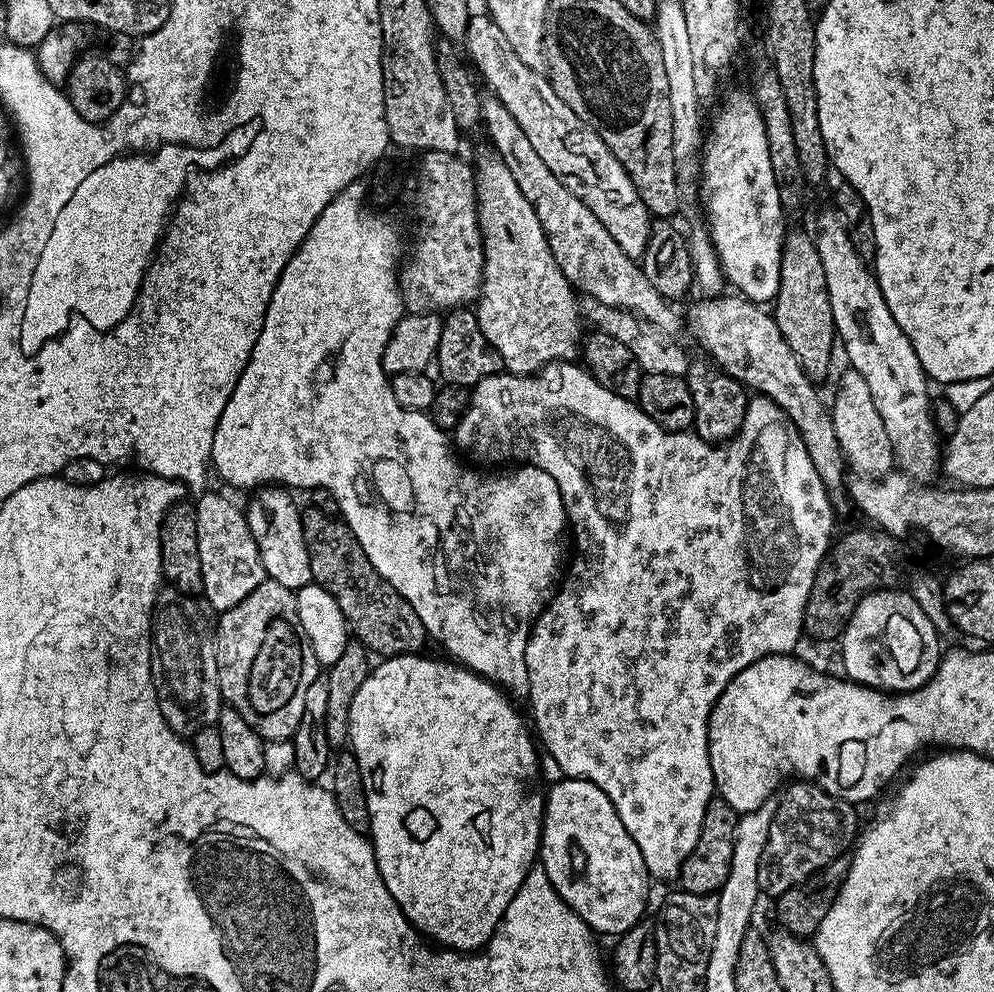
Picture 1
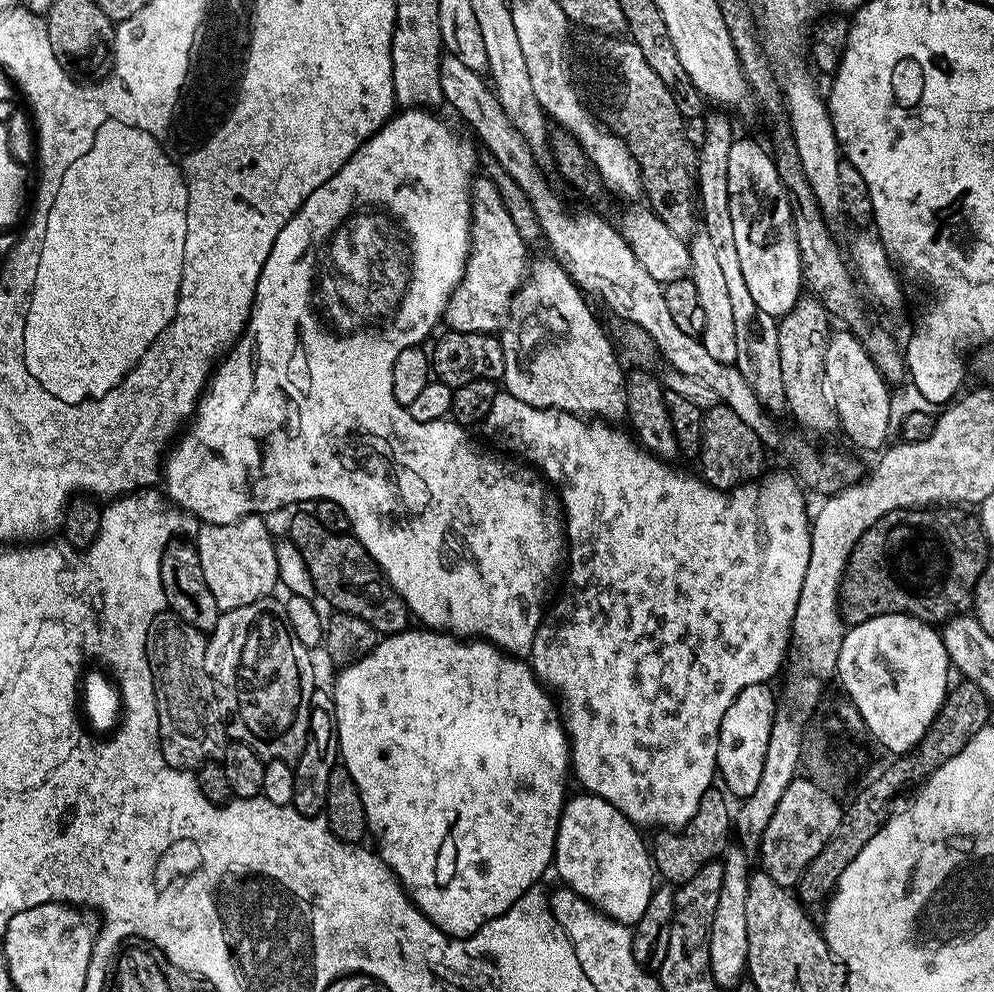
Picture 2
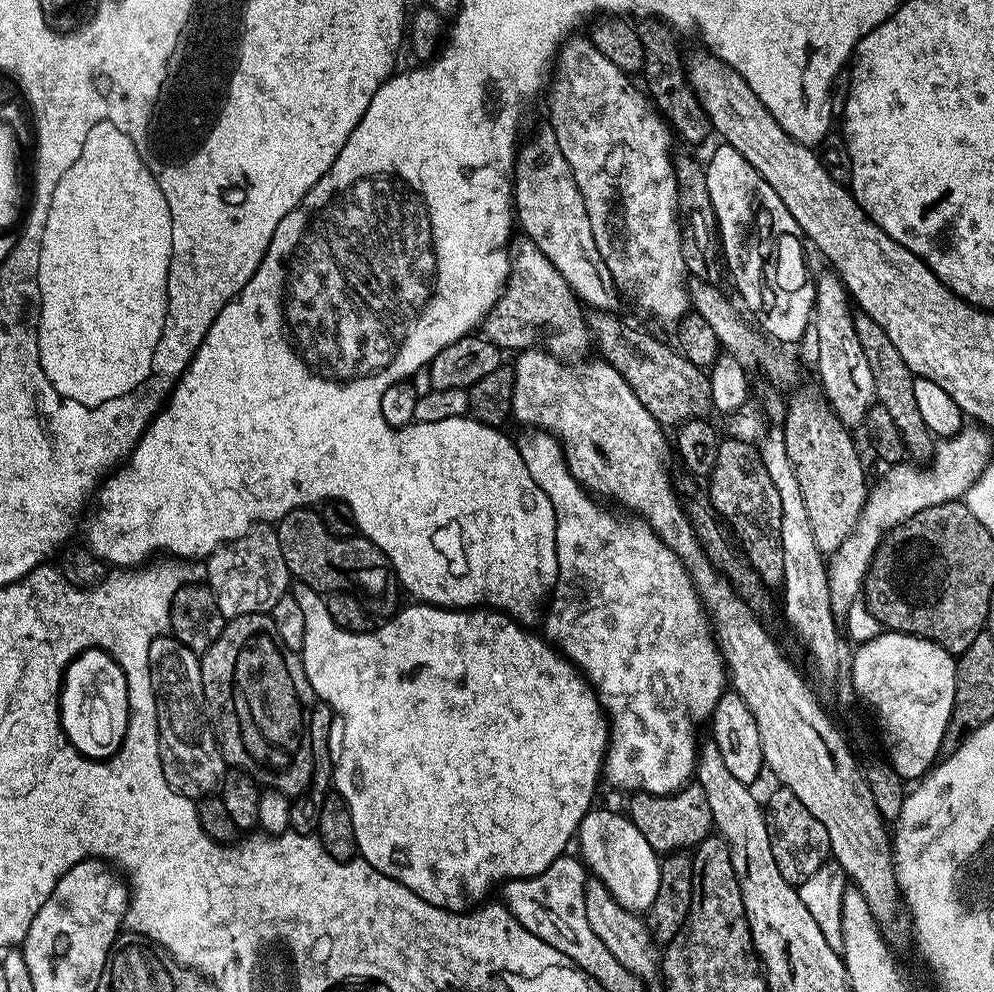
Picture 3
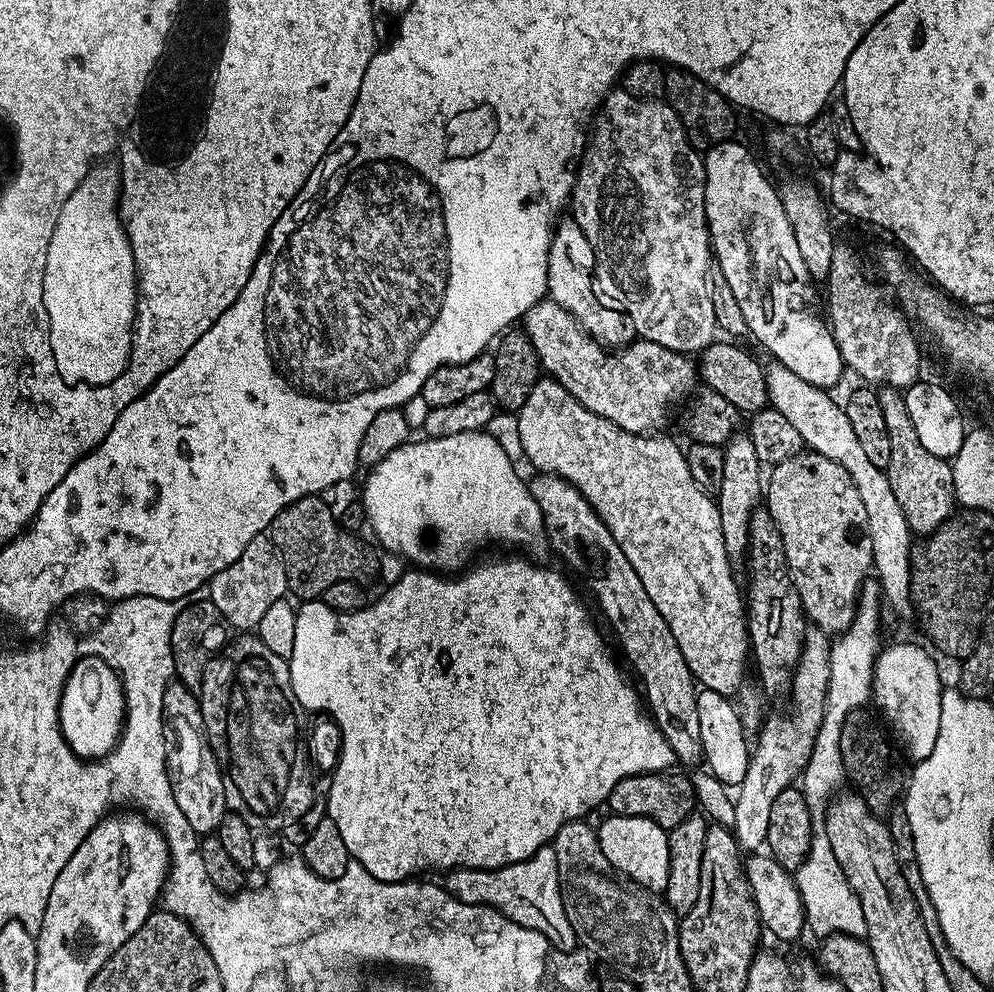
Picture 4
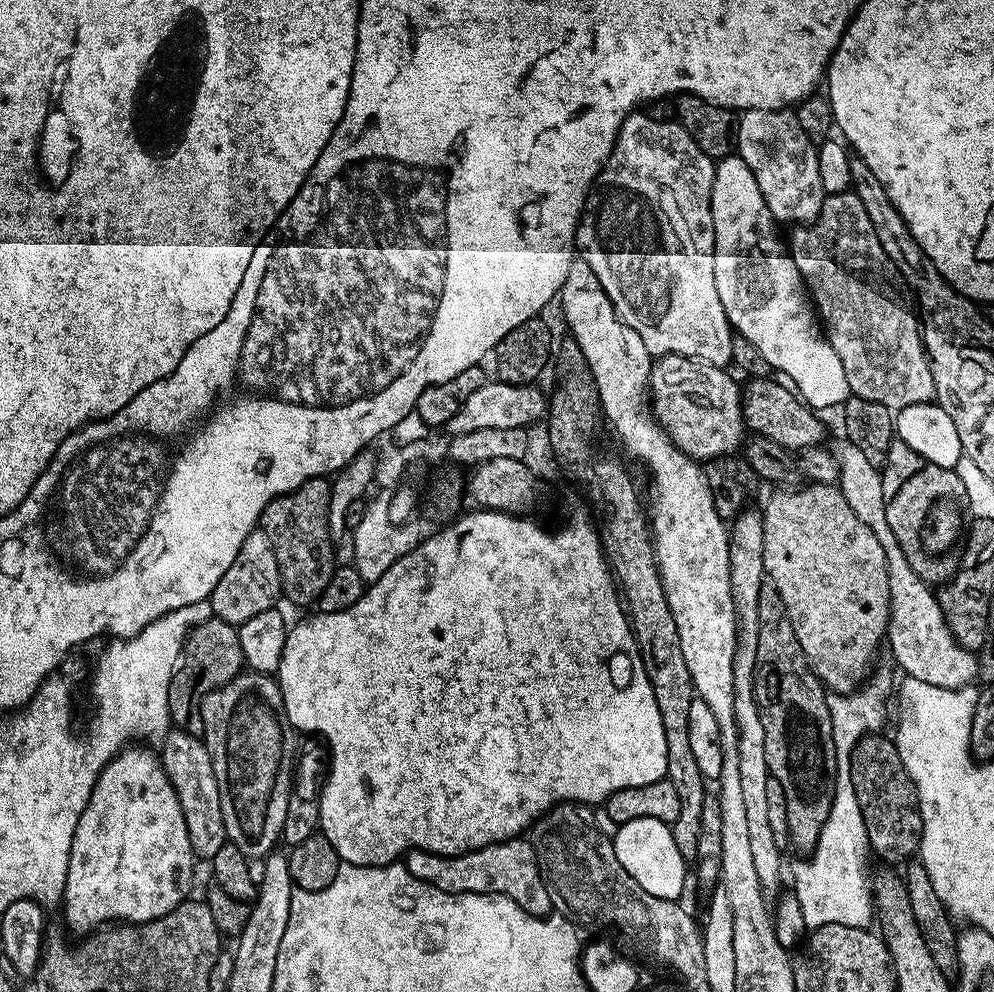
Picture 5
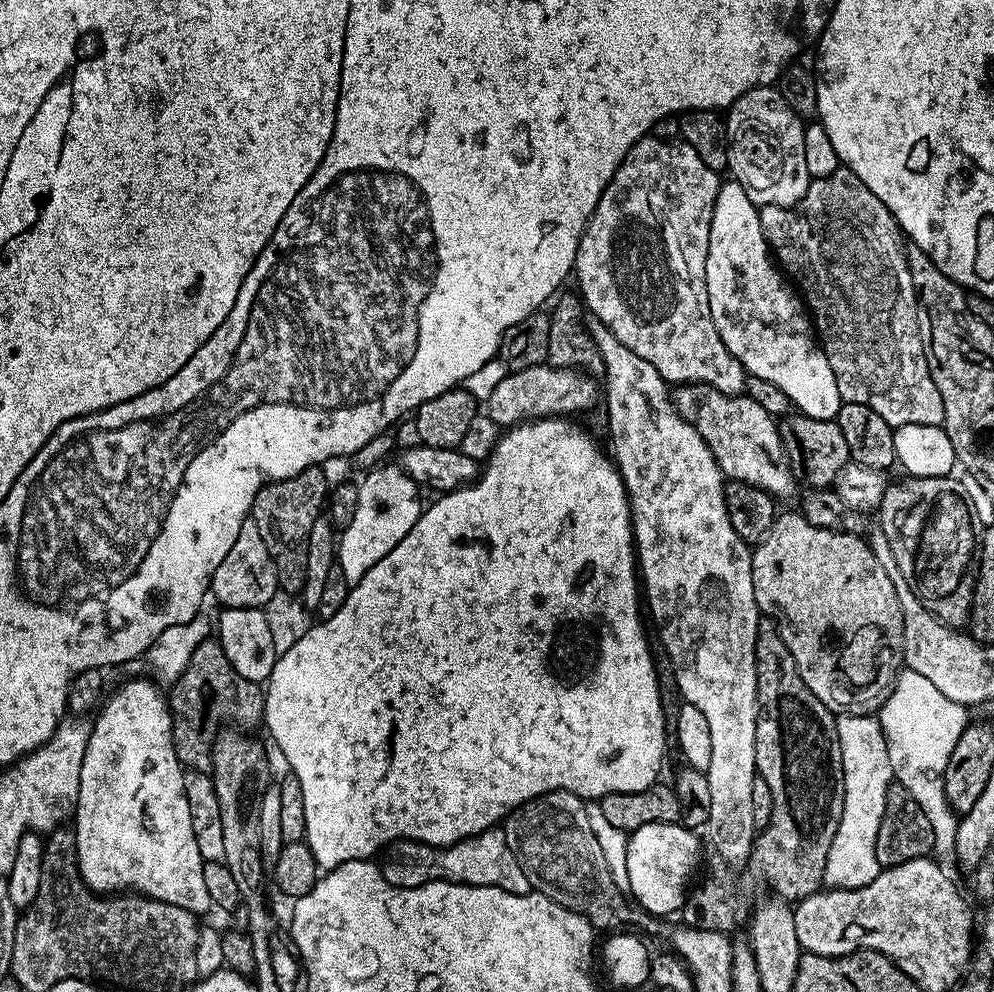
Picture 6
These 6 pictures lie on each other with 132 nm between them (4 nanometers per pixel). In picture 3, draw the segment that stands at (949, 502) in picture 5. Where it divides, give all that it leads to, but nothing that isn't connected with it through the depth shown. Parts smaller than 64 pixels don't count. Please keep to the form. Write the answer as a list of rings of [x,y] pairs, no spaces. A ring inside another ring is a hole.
[[[856,310],[853,311],[852,321],[854,330],[858,330],[858,342],[862,342],[862,354],[866,354],[866,363],[870,366],[870,374],[874,378],[876,403],[886,406],[890,418],[894,418],[894,426],[898,426],[905,453],[916,462],[931,461],[934,455],[934,437],[926,422],[922,422],[922,413],[918,411],[918,401],[914,398],[914,382],[917,377],[913,376],[910,366],[902,362],[902,354],[898,354],[886,330],[882,330],[882,326],[874,322],[874,318]]]

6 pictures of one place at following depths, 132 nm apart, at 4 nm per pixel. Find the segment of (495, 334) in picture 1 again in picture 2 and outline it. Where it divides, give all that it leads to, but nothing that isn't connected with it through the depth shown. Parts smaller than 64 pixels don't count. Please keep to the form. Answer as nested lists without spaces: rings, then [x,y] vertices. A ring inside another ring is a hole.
[[[555,258],[548,260],[531,261],[526,273],[526,279],[516,292],[516,297],[512,300],[512,305],[508,311],[508,321],[504,323],[502,331],[499,333],[500,345],[504,351],[504,374],[502,377],[503,391],[510,393],[518,402],[526,402],[526,406],[538,406],[539,408],[557,408],[560,412],[574,412],[578,416],[585,418],[603,418],[608,422],[616,422],[616,419],[623,417],[628,411],[626,402],[626,372],[620,369],[622,365],[618,349],[609,333],[602,325],[596,321],[596,316],[592,313],[592,308],[587,304],[585,293],[571,280],[566,269],[564,269]]]

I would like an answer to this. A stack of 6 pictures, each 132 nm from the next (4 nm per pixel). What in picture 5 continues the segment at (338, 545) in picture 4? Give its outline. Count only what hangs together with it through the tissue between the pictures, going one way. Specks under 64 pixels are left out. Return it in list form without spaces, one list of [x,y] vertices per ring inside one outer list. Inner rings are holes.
[[[315,476],[285,496],[271,500],[260,516],[259,527],[266,538],[270,538],[274,558],[278,558],[283,599],[288,599],[292,604],[315,605],[322,590],[326,590],[326,582],[330,582],[332,577],[334,537],[328,533],[331,493],[331,483],[325,477]]]

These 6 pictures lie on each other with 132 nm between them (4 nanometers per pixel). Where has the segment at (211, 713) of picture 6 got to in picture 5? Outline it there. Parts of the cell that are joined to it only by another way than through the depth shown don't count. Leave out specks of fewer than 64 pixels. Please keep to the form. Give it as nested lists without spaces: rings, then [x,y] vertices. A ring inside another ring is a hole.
[[[213,618],[190,629],[188,636],[184,639],[182,659],[176,665],[170,682],[168,714],[171,723],[181,732],[200,736],[204,731],[200,709],[202,698],[233,680],[244,667],[244,655],[237,625]]]

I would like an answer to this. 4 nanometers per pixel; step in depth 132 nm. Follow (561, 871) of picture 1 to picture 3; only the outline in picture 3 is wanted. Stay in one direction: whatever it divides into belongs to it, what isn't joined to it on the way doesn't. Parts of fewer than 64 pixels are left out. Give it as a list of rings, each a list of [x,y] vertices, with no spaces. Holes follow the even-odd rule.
[[[596,806],[582,818],[578,829],[578,844],[579,840],[581,852],[579,852],[579,855],[582,857],[583,863],[591,871],[592,868],[596,871],[593,873],[608,885],[608,890],[612,893],[614,899],[628,912],[647,913],[648,907],[654,902],[654,894],[658,894],[658,874],[660,873],[661,857],[650,846],[650,842],[646,842],[646,838],[642,838],[638,826],[634,826],[627,815],[620,813],[619,816],[618,813],[611,812],[608,808]]]

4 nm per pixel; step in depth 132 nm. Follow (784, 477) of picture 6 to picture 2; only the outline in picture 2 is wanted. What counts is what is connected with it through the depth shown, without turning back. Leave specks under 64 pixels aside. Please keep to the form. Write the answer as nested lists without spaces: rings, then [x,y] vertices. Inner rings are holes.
[[[480,174],[472,182],[472,246],[468,249],[468,265],[464,271],[464,277],[454,290],[454,294],[448,297],[448,305],[444,311],[442,320],[453,332],[465,332],[466,334],[493,334],[499,333],[508,321],[508,311],[516,292],[526,279],[526,273],[530,267],[529,245],[525,244],[522,234],[510,219],[510,213],[506,211],[506,202],[502,202],[502,194],[498,194],[498,186],[487,176]]]

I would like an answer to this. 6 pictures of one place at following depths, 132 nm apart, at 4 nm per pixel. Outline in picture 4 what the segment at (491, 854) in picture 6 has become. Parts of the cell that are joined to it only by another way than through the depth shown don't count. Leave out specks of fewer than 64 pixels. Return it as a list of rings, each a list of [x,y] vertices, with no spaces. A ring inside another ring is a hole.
[[[551,846],[539,848],[529,860],[521,864],[507,864],[501,868],[453,868],[443,873],[442,887],[463,904],[485,904],[498,910],[510,922],[535,932],[556,938],[564,920],[564,903],[560,893],[558,858]]]

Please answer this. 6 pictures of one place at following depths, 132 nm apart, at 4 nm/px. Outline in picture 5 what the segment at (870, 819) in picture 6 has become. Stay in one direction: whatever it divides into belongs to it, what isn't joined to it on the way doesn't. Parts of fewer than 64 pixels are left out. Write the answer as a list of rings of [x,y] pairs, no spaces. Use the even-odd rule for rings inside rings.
[[[891,663],[875,665],[874,671],[867,677],[855,692],[832,694],[828,698],[828,709],[832,719],[832,733],[834,734],[834,746],[836,747],[836,789],[834,790],[834,802],[830,806],[830,814],[822,826],[822,834],[818,834],[818,842],[811,849],[809,858],[805,864],[796,868],[796,900],[800,903],[800,916],[808,930],[815,930],[822,926],[837,924],[838,926],[854,926],[855,928],[868,928],[871,920],[874,920],[874,897],[870,887],[870,875],[868,876],[868,835],[862,818],[862,810],[858,806],[858,794],[854,794],[854,782],[850,778],[850,766],[852,765],[852,753],[857,744],[861,743],[873,730],[880,730],[888,720],[888,695],[893,695]]]

